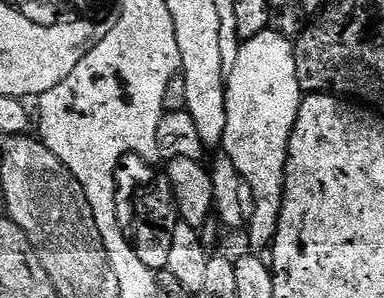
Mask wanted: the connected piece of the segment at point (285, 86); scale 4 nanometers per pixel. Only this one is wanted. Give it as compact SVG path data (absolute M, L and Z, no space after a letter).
M275 28L258 32L258 36L247 39L238 52L238 60L234 60L234 68L227 71L226 81L226 132L222 150L229 154L246 184L252 189L254 200L254 216L246 222L248 242L253 251L260 252L271 247L278 220L282 212L284 199L284 173L288 163L288 145L294 124L298 120L298 108L302 91L298 84L296 71L296 48L293 39L279 34Z

